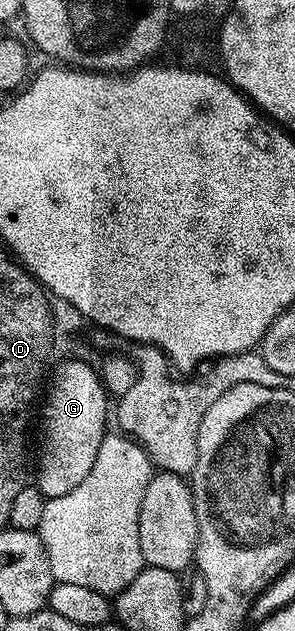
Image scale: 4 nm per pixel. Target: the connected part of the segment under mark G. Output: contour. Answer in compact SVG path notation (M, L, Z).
M67 359L55 371L51 388L47 391L47 404L43 407L43 444L39 447L39 476L33 479L44 499L65 497L77 489L101 449L107 427L107 402L109 396L99 380L94 366L79 359Z

